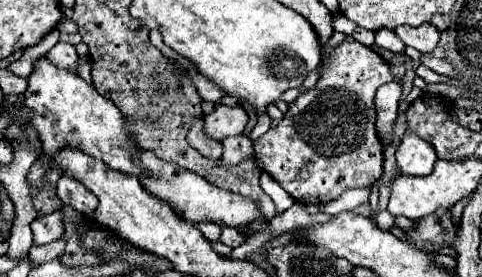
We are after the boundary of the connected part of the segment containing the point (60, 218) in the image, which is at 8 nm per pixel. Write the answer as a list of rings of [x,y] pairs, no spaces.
[[[56,211],[56,213],[50,213],[48,217],[38,217],[32,221],[30,227],[34,233],[36,245],[46,245],[50,241],[56,241],[64,237],[64,213]]]

